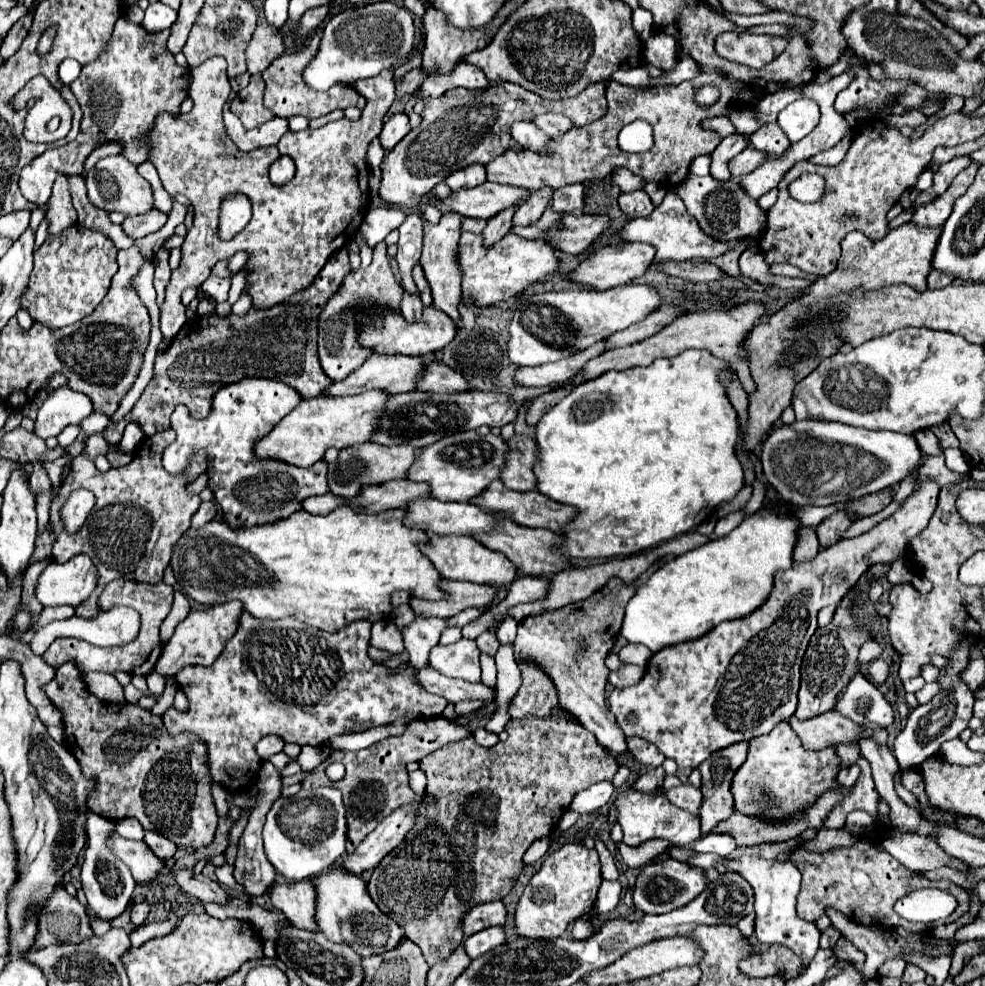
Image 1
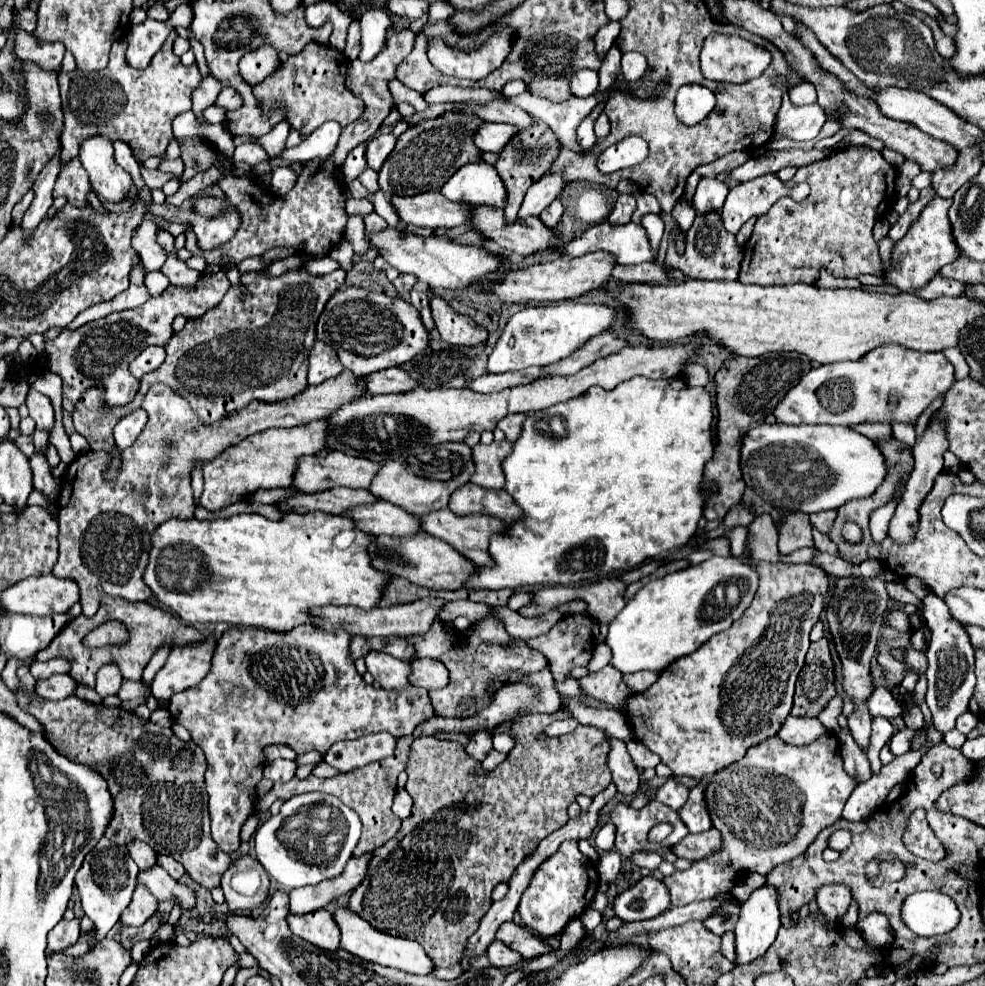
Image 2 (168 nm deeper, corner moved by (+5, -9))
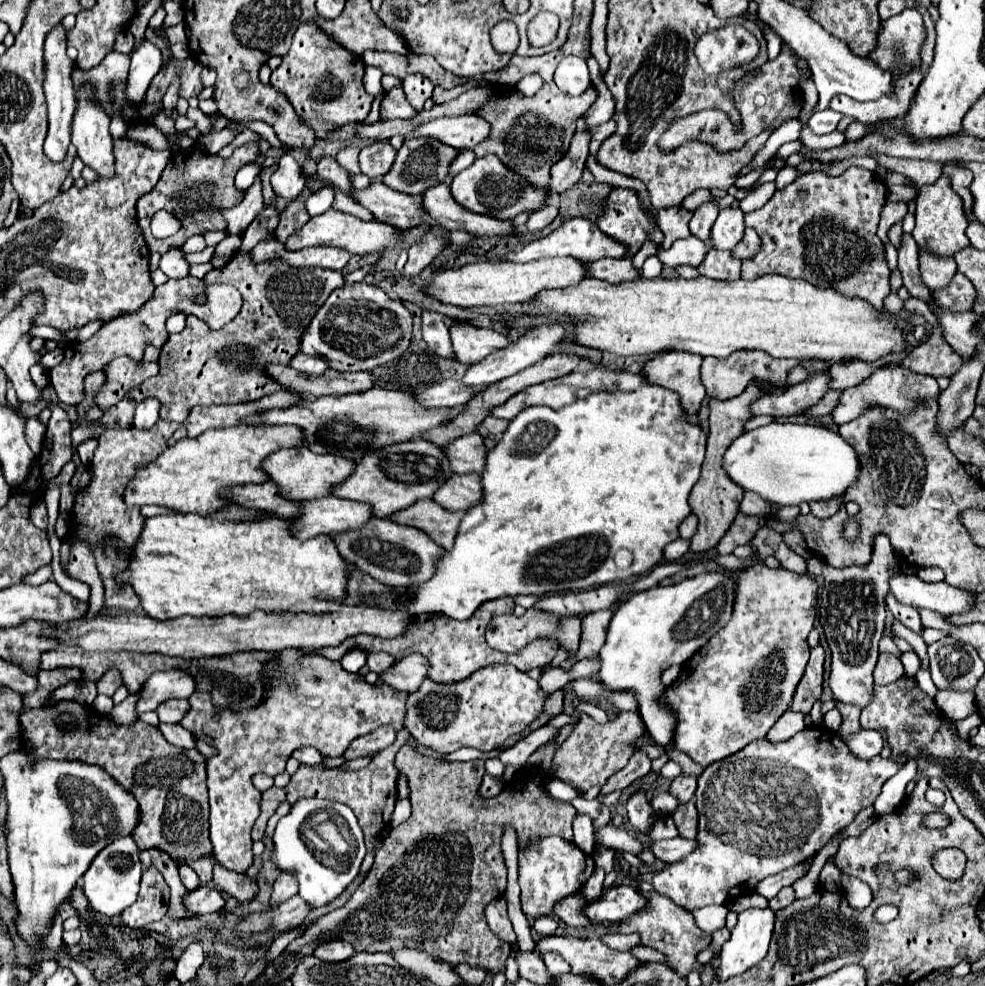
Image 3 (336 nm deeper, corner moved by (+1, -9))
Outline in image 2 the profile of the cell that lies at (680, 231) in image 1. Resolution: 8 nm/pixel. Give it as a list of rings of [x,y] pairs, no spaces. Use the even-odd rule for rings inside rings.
[[[603,222],[591,226],[571,242],[553,248],[553,252],[567,256],[581,256],[597,250],[609,252],[619,264],[639,264],[653,260],[645,228],[633,222],[623,226],[609,226],[607,222]]]

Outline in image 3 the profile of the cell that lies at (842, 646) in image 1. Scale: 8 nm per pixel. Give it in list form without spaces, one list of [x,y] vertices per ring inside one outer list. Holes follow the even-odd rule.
[[[823,646],[813,648],[809,664],[805,668],[805,674],[803,674],[803,678],[801,678],[801,682],[795,690],[791,710],[809,714],[813,704],[821,698],[821,692],[823,692],[823,662],[825,662]]]

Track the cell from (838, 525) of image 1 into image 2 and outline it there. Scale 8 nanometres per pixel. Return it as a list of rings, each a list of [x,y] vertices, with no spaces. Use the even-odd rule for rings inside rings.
[[[837,510],[817,512],[817,514],[811,514],[811,524],[813,524],[819,532],[827,534],[827,532],[829,532],[829,528],[833,526],[833,522],[835,522],[835,516],[837,516]]]

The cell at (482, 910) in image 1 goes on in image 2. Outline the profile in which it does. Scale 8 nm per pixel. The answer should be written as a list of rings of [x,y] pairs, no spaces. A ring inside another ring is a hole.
[[[505,922],[505,926],[501,926],[501,930],[497,930],[497,940],[507,944],[509,948],[517,950],[527,960],[553,952],[553,948],[547,946],[547,942],[543,938],[539,938],[537,934],[533,934],[527,928],[517,926],[515,922]]]

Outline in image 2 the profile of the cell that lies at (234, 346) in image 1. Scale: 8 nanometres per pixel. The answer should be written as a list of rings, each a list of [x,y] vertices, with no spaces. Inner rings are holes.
[[[305,268],[287,270],[279,278],[271,278],[265,272],[241,274],[239,286],[231,286],[227,290],[225,298],[215,308],[211,308],[203,318],[189,318],[187,324],[183,326],[183,330],[175,332],[169,338],[169,342],[163,346],[167,352],[165,362],[157,370],[153,370],[141,378],[141,388],[129,404],[107,408],[107,404],[101,402],[103,392],[97,386],[89,388],[87,394],[83,394],[79,398],[79,402],[73,410],[75,430],[89,442],[89,446],[93,450],[115,448],[115,440],[113,440],[115,424],[123,416],[131,414],[133,410],[137,410],[141,406],[141,398],[153,382],[165,382],[167,386],[173,386],[173,390],[177,390],[183,398],[187,398],[187,402],[193,406],[195,414],[207,424],[213,424],[213,422],[225,418],[227,414],[233,414],[233,412],[245,408],[251,400],[277,402],[281,398],[293,398],[293,394],[299,394],[301,390],[305,390],[305,384],[307,384],[307,356],[315,342],[317,318],[319,318],[321,310],[325,308],[325,302],[331,298],[331,294],[335,290],[339,290],[343,284],[345,284],[343,268],[339,268],[331,274],[325,274],[325,276],[311,276]]]

